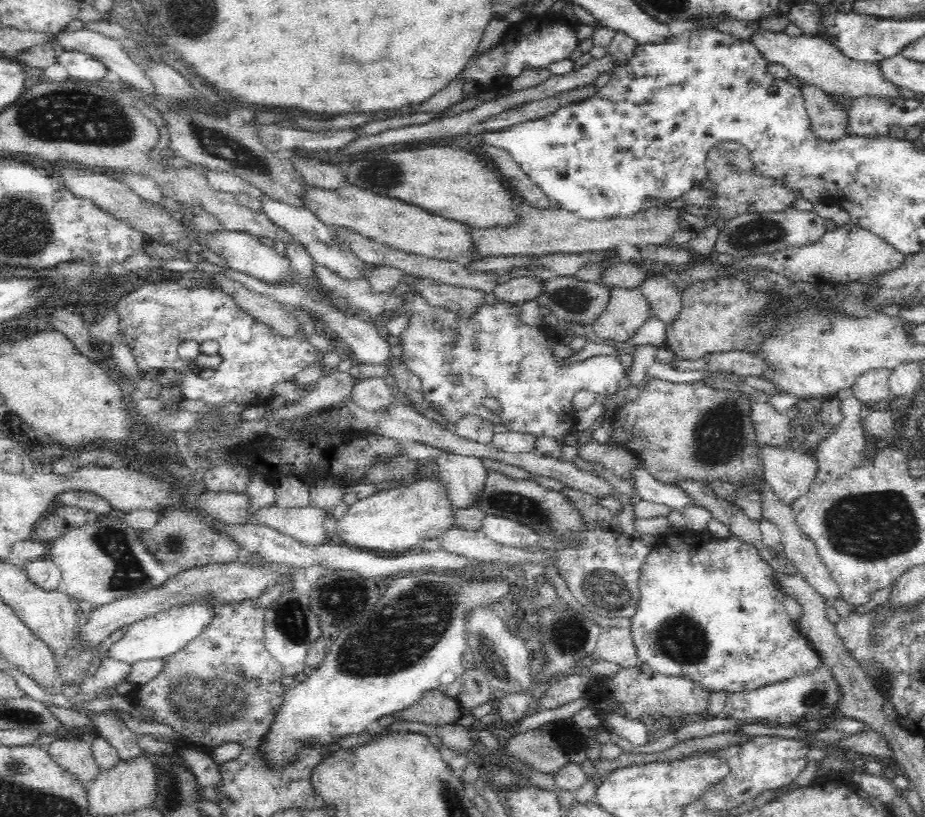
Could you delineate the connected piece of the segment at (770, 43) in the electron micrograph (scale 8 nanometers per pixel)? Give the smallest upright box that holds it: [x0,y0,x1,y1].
[747,30,900,98]

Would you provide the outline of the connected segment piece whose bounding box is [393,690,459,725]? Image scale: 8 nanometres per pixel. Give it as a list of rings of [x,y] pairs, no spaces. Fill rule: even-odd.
[[[432,690],[425,693],[425,696],[410,708],[403,712],[395,713],[393,716],[402,717],[408,721],[422,721],[426,723],[453,724],[453,720],[459,705],[456,699],[446,698],[441,692]]]

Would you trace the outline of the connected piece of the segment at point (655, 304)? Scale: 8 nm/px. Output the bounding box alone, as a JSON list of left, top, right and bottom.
[640,276,681,327]

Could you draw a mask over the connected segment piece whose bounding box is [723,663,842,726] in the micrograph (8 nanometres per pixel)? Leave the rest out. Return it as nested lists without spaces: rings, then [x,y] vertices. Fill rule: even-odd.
[[[822,663],[811,671],[800,673],[795,677],[788,677],[766,686],[727,693],[724,715],[738,720],[761,720],[771,726],[781,726],[800,723],[804,714],[819,716],[821,713],[835,713],[835,707],[842,698],[842,688]]]

